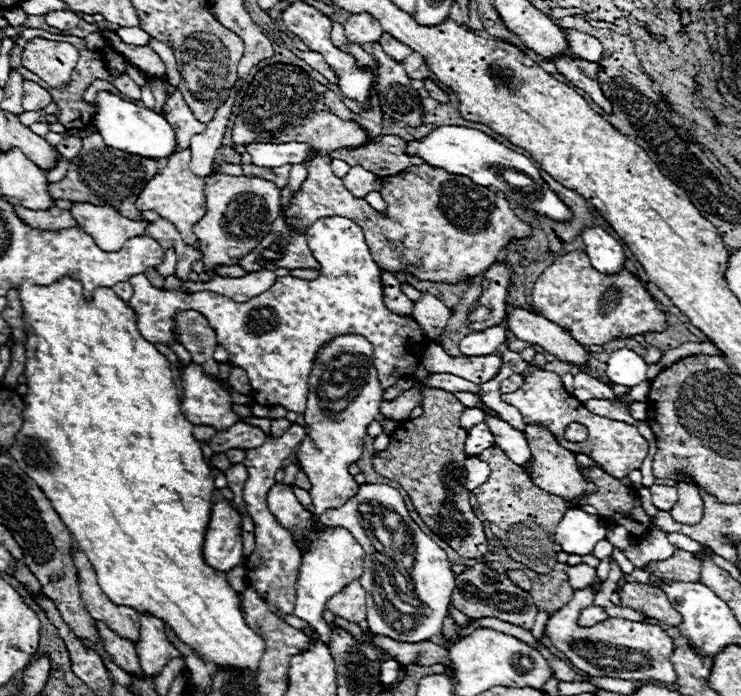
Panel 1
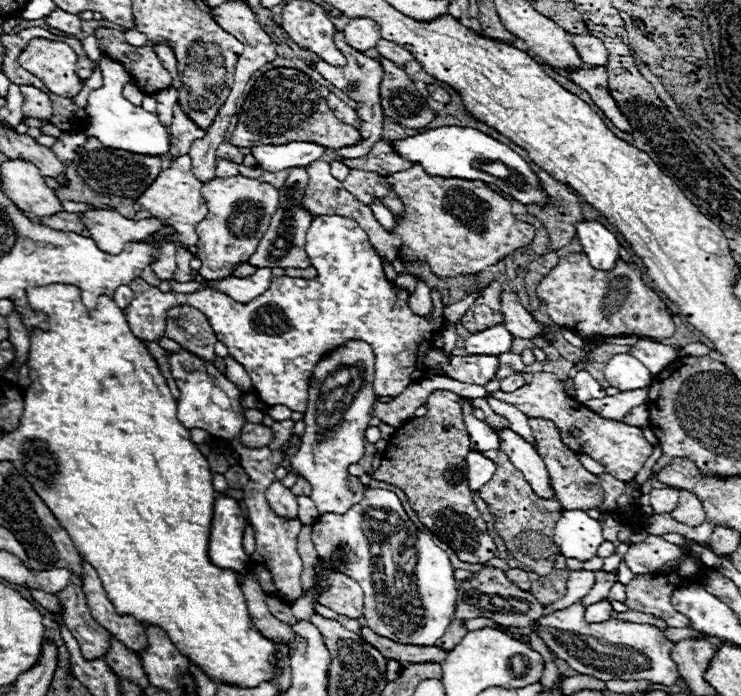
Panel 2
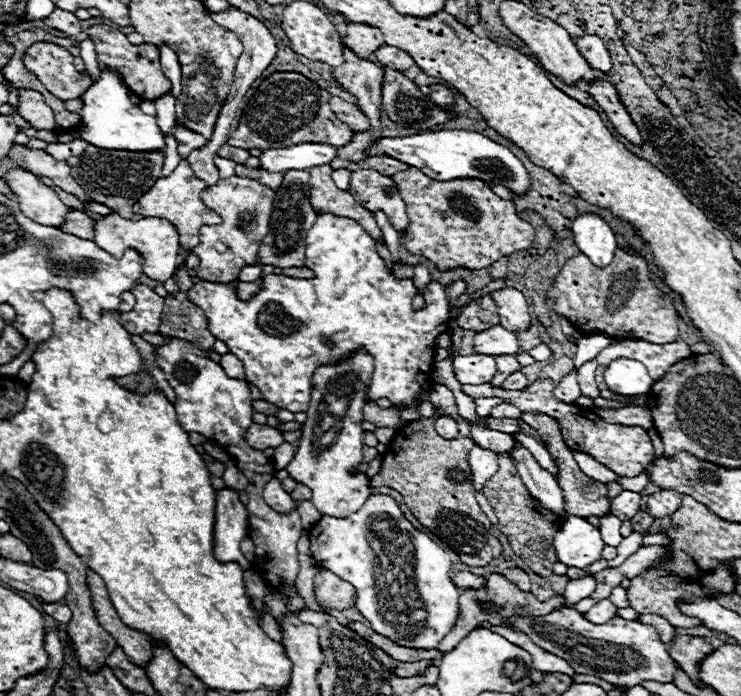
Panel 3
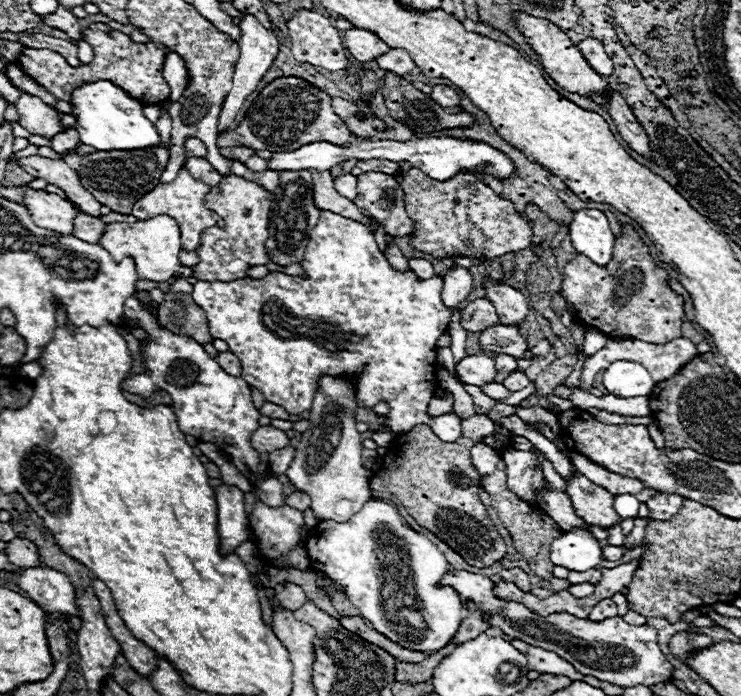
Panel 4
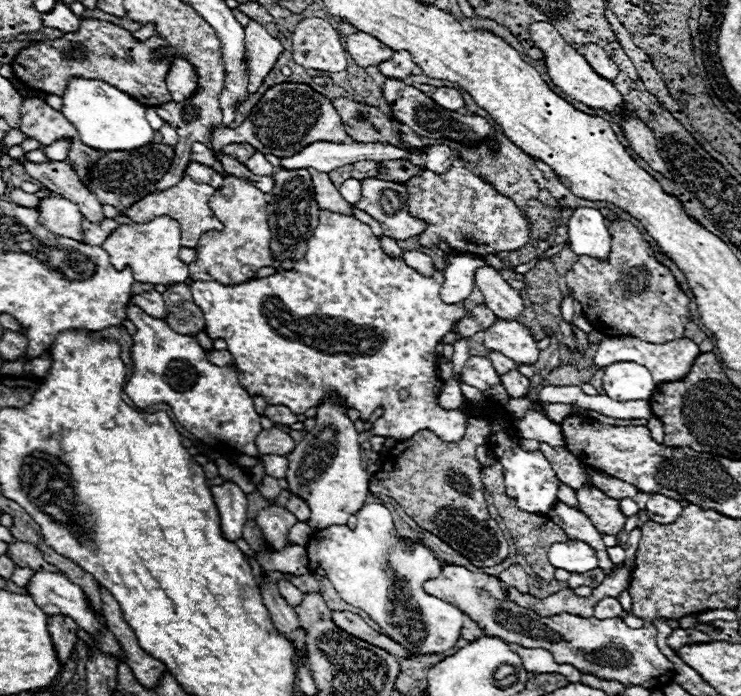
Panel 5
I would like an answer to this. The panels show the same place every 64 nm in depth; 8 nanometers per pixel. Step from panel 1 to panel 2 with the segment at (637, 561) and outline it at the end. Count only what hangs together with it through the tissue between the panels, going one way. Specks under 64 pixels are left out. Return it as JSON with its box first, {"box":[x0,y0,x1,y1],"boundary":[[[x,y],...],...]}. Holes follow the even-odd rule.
{"box":[626,536,682,574],"boundary":[[[648,536],[646,542],[632,546],[626,554],[626,566],[632,574],[652,574],[660,564],[676,560],[682,550],[670,542],[664,542],[660,536]]]}

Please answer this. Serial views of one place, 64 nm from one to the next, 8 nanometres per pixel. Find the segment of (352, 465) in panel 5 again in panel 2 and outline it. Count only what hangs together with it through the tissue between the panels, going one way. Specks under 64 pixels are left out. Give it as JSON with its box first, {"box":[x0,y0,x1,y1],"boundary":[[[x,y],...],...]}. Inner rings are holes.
{"box":[290,340,378,514],"boundary":[[[352,340],[336,352],[324,356],[312,374],[308,408],[304,412],[304,436],[300,438],[298,452],[290,458],[290,470],[302,476],[312,486],[312,500],[320,514],[324,512],[348,512],[352,504],[358,504],[364,496],[364,484],[358,476],[348,472],[350,464],[360,462],[364,454],[364,432],[370,422],[370,410],[378,400],[374,396],[374,352],[362,340]],[[336,390],[344,390],[344,396],[330,402]]]}

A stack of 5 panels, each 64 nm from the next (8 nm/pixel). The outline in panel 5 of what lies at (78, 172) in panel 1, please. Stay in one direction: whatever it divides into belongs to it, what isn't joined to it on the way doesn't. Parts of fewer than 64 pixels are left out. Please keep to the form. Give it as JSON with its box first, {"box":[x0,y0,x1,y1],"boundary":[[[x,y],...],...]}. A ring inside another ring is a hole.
{"box":[88,144,174,210],"boundary":[[[146,144],[134,150],[118,150],[106,152],[94,166],[92,166],[92,182],[88,184],[90,192],[98,196],[102,204],[110,204],[118,210],[132,206],[136,200],[148,196],[154,190],[154,184],[162,180],[164,172],[170,170],[174,160],[174,148],[166,144]]]}

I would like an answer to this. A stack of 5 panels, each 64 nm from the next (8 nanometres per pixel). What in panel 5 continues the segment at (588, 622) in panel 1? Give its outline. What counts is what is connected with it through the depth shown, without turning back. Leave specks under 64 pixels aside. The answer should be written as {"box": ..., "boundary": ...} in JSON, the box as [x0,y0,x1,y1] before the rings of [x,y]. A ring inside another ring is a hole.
{"box":[594,598,622,618],"boundary":[[[602,598],[596,608],[594,608],[596,618],[612,618],[612,616],[622,616],[622,606],[616,598]]]}

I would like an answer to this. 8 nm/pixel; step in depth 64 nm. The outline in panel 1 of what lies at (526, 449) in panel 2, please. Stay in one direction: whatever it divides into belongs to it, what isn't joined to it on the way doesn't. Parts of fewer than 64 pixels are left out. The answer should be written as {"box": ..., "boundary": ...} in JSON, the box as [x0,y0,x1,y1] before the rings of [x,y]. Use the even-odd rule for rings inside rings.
{"box":[484,416,532,474],"boundary":[[[486,416],[484,422],[490,426],[490,432],[492,432],[494,438],[496,438],[496,446],[498,446],[500,450],[504,450],[514,464],[522,466],[522,468],[530,474],[532,452],[530,452],[530,448],[528,448],[528,442],[526,442],[524,434],[518,432],[518,430],[514,430],[508,422],[496,420],[496,418],[492,418],[492,416]]]}

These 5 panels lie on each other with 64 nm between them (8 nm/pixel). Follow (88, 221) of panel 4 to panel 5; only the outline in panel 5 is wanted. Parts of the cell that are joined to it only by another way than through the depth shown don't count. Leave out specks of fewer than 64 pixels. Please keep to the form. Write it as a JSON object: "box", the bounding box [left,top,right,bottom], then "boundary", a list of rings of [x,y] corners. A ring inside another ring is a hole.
{"box":[82,218,122,244],"boundary":[[[86,218],[82,220],[82,228],[84,228],[84,234],[86,234],[86,242],[88,244],[104,244],[104,240],[116,230],[116,228],[120,228],[122,224],[118,222],[118,220],[114,220],[114,218],[104,218],[102,222],[98,222],[98,224],[92,224],[92,222],[88,222]]]}

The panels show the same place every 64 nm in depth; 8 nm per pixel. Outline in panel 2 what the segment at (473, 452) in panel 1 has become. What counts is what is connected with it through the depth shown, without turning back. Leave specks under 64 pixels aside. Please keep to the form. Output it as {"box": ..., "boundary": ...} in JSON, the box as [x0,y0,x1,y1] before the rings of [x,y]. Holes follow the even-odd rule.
{"box":[460,398,500,452],"boundary":[[[460,398],[460,402],[462,402],[464,422],[466,422],[466,426],[468,426],[468,434],[470,434],[472,450],[486,452],[486,450],[496,450],[496,448],[500,448],[498,432],[496,432],[494,428],[490,428],[486,422],[474,418],[474,414],[472,414],[474,406],[470,404],[468,398]]]}

